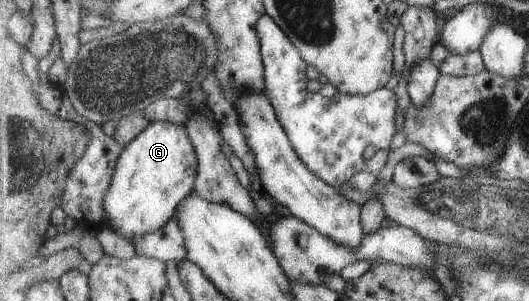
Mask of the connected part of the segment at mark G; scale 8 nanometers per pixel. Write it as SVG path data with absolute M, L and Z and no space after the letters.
M153 121L125 146L119 158L115 177L103 199L111 228L131 243L143 235L155 233L169 223L179 204L194 189L199 161L196 147L185 125L169 121Z

